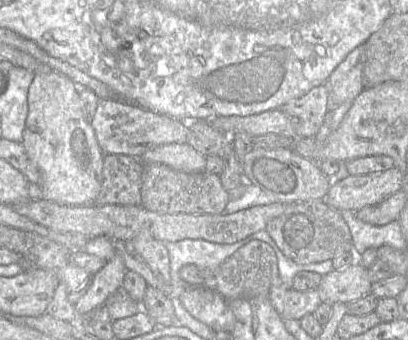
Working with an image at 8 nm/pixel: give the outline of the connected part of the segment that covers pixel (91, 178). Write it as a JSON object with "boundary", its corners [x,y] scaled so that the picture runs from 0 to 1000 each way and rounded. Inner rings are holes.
{"boundary":[[[135,209],[86,215],[69,262],[66,300],[69,341],[54,424],[98,509],[103,585],[157,606],[230,603],[252,535],[255,450],[243,432],[230,379],[206,341],[191,250]]]}

